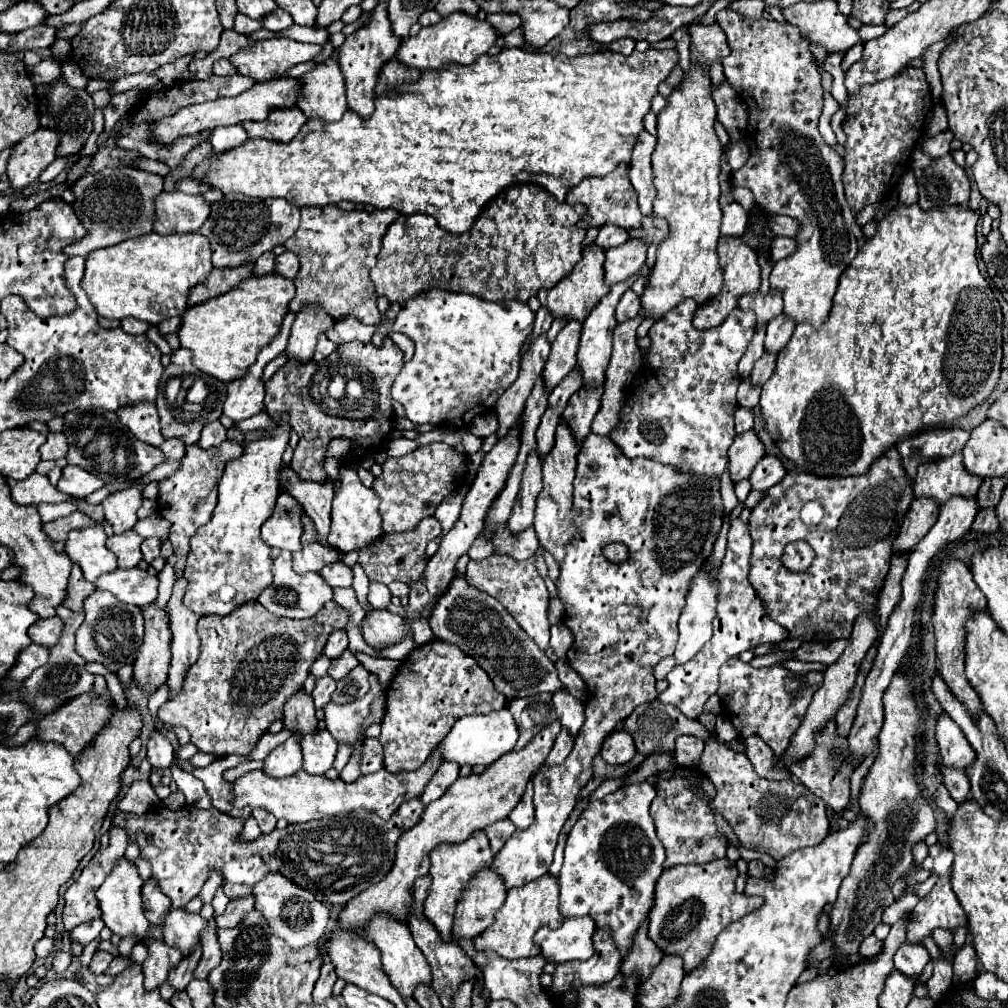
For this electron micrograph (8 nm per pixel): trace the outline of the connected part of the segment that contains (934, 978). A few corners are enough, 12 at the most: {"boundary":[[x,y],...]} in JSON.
{"boundary":[[944,954],[926,982],[938,1000],[952,986],[952,962]]}

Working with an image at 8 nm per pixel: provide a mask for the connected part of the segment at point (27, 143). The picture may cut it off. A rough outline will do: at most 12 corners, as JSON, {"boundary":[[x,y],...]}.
{"boundary":[[38,128],[14,144],[6,174],[24,188],[56,160],[56,132]]}

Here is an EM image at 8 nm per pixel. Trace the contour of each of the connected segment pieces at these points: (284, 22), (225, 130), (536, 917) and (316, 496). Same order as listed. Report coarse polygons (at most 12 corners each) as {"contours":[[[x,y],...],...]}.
{"contours":[[[284,10],[264,16],[262,26],[272,32],[290,28],[292,16]],[[242,124],[212,130],[214,154],[236,148],[246,140]],[[549,873],[510,888],[476,950],[538,956],[534,934],[558,928],[560,888]],[[282,466],[282,488],[290,490],[314,520],[316,540],[326,542],[334,482],[306,482]]]}

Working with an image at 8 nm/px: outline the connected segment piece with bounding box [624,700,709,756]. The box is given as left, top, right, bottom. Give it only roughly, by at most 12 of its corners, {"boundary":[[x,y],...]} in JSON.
{"boundary":[[658,700],[624,720],[644,756],[672,752],[680,734],[702,740],[698,720]]}

